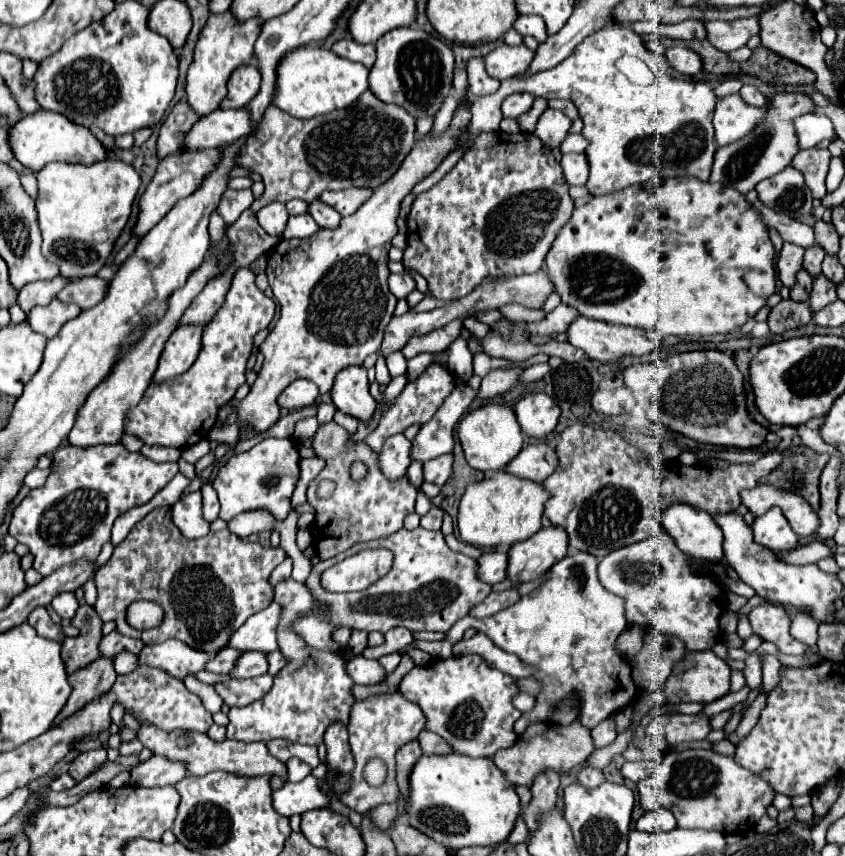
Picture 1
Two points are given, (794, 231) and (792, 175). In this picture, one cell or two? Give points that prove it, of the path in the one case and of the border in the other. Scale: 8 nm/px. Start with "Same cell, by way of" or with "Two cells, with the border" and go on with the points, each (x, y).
Two cells, with the border (755, 189), (759, 199), (768, 208), (779, 211), (780, 214), (787, 214), (790, 218), (804, 220)

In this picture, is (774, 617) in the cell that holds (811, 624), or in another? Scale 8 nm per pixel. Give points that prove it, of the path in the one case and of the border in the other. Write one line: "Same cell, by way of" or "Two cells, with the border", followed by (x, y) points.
Two cells, with the border (791, 616), (790, 634), (792, 635), (792, 638), (795, 638), (797, 641), (803, 642), (805, 645), (808, 645), (811, 649)

